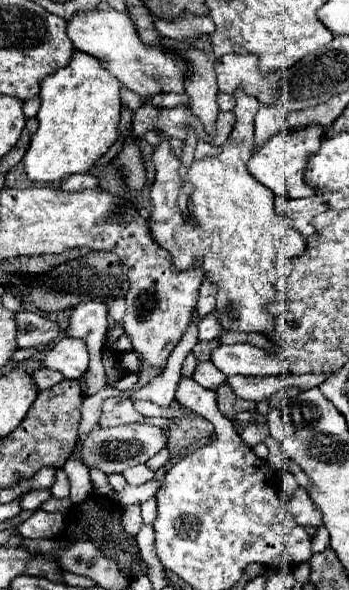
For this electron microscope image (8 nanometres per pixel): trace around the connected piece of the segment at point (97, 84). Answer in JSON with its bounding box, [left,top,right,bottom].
[23,51,121,181]

